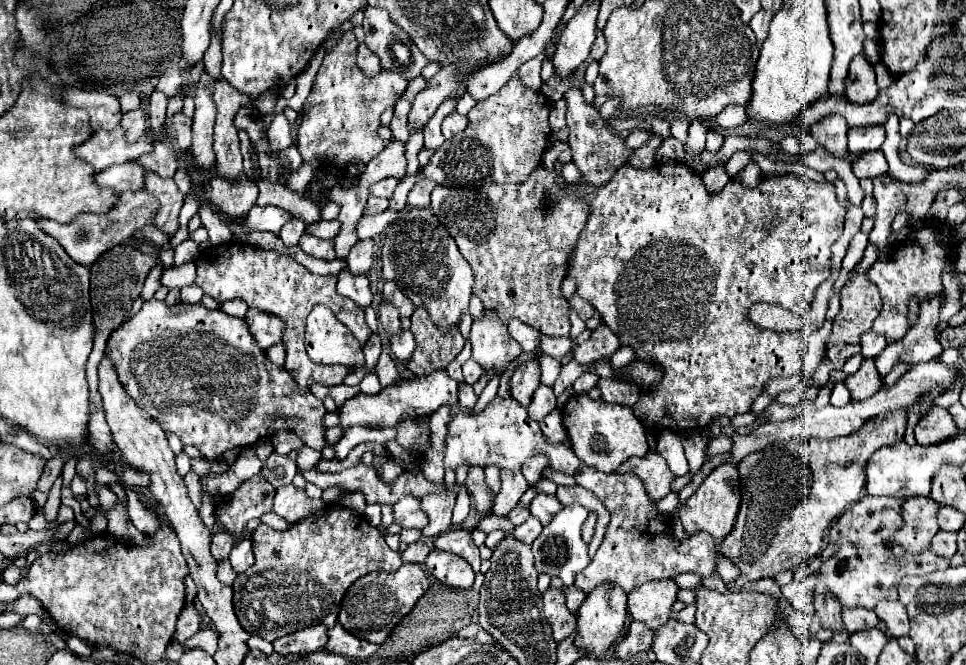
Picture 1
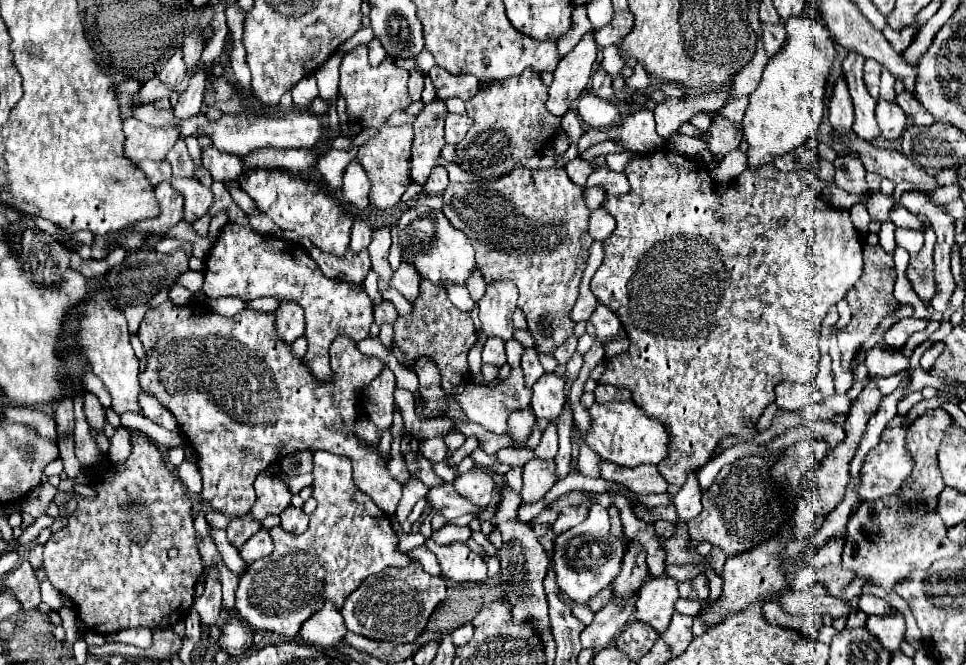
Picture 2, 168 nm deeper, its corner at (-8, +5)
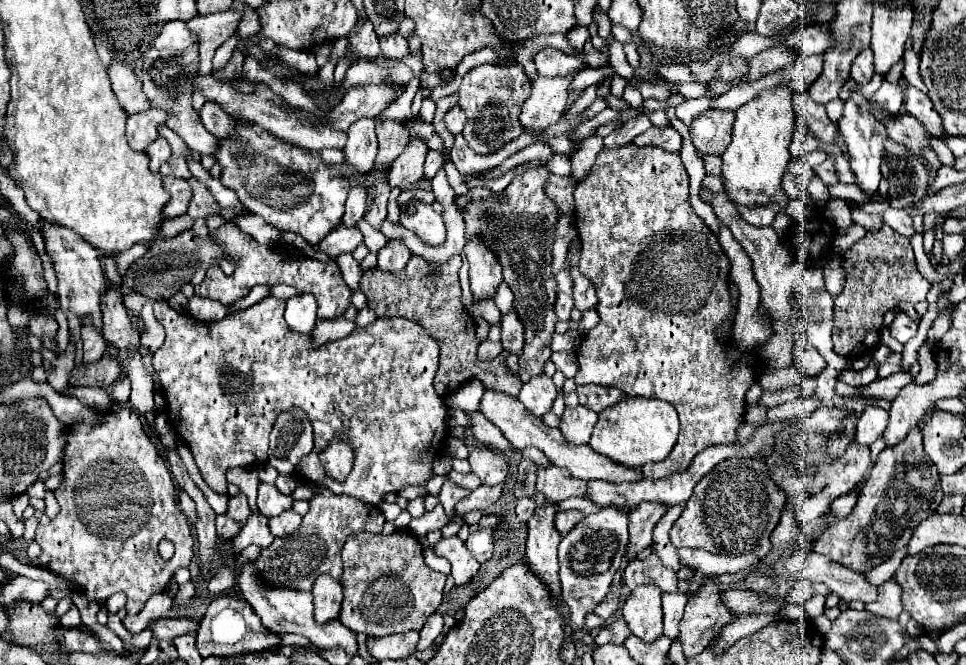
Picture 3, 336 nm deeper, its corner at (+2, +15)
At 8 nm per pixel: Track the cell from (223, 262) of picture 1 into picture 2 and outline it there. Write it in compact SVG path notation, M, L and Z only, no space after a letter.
M227 223L205 261L203 291L217 299L223 295L251 301L257 297L275 297L279 301L293 301L305 311L305 339L307 353L305 367L319 383L333 383L335 373L329 365L329 343L335 335L369 335L373 325L373 303L361 285L349 285L327 279L317 263L309 259L307 251L293 241L273 235L259 235L249 227Z

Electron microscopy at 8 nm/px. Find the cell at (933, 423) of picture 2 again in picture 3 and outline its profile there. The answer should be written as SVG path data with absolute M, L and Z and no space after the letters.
M913 429L895 449L881 451L879 461L859 491L853 511L823 531L815 541L815 551L829 555L833 561L849 559L849 569L867 573L871 567L885 563L897 549L905 547L915 527L937 511L941 499L941 477L923 451L919 429Z

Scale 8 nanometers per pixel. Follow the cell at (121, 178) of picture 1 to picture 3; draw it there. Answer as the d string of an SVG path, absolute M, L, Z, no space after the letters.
M157 137L145 151L151 157L151 165L149 167L151 167L153 173L157 173L159 167L171 157L171 147L169 147L169 143L163 137Z

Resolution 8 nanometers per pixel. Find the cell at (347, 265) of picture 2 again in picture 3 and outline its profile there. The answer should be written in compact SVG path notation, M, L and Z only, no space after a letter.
M341 223L317 247L325 251L331 259L335 259L339 253L353 253L359 243L363 243L361 231L357 227L345 227Z

